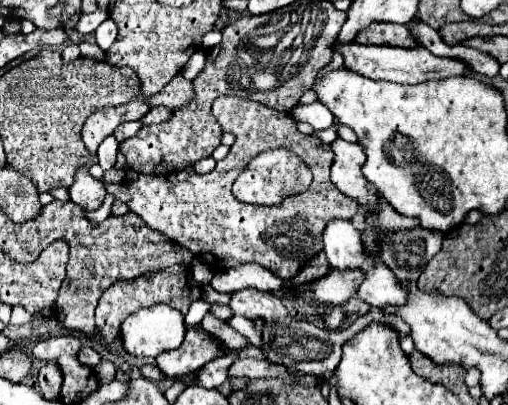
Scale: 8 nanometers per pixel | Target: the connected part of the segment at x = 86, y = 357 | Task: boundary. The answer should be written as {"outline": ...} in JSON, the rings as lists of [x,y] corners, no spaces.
{"outline":[[[86,348],[86,350],[78,352],[78,360],[82,360],[86,366],[94,368],[100,362],[100,354],[96,350],[92,350],[92,348]]]}

